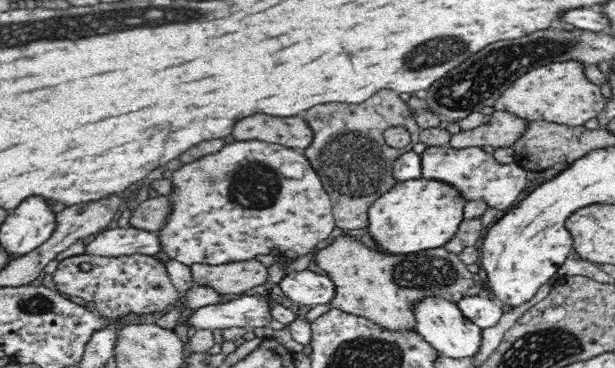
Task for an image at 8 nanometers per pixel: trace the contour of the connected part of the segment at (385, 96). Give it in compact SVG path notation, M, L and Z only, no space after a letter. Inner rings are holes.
M380 90L373 94L368 100L360 104L322 104L312 106L312 110L306 110L304 116L306 124L314 134L322 134L322 140L314 140L316 144L310 144L303 149L303 155L308 159L309 165L321 180L323 189L328 193L332 203L332 214L335 226L344 230L360 230L368 226L368 213L372 204L376 202L385 192L388 192L397 182L392 176L393 162L401 154L412 151L412 146L419 142L418 135L420 127L414 117L414 109L393 90ZM389 126L404 126L409 134L409 143L399 149L392 148L384 143L382 133Z

